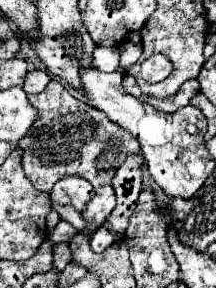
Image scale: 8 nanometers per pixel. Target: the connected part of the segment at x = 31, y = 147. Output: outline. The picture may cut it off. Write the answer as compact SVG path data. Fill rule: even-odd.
M53 80L41 94L29 96L29 102L39 110L39 122L35 122L31 134L23 138L23 144L19 144L23 150L25 176L39 192L51 192L57 180L71 174L89 180L95 188L95 196L87 204L86 210L81 212L83 220L87 220L87 228L79 232L91 236L115 208L115 194L111 186L115 170L131 154L141 154L141 148L139 144L119 144L115 122L111 122L105 114L85 114L85 102L71 96L69 90L57 80Z

